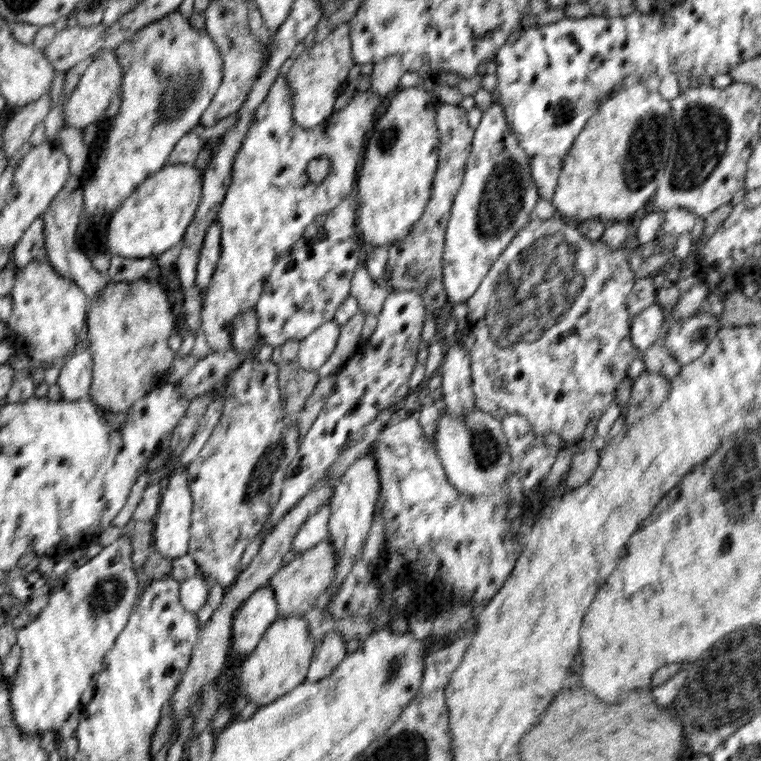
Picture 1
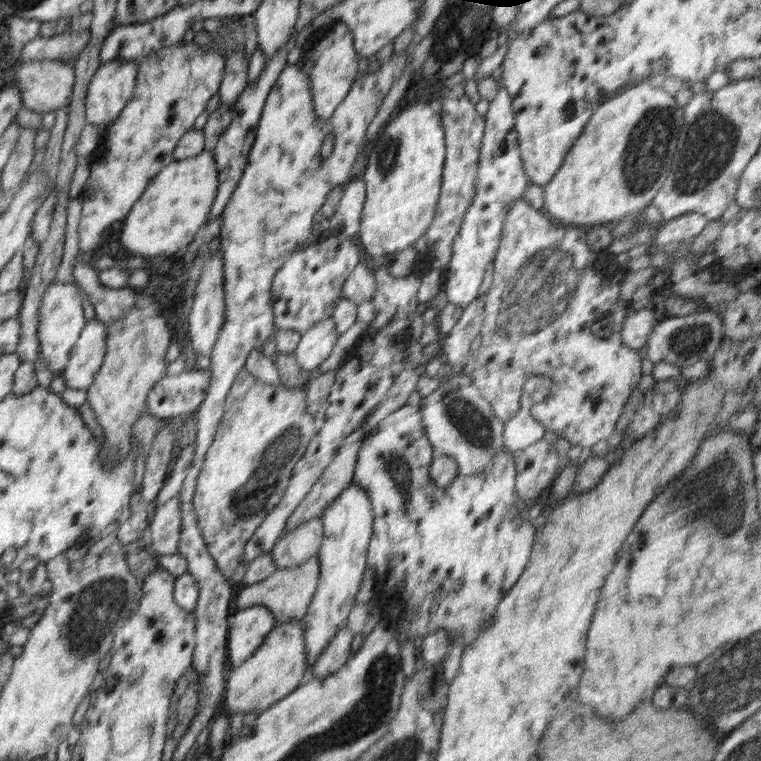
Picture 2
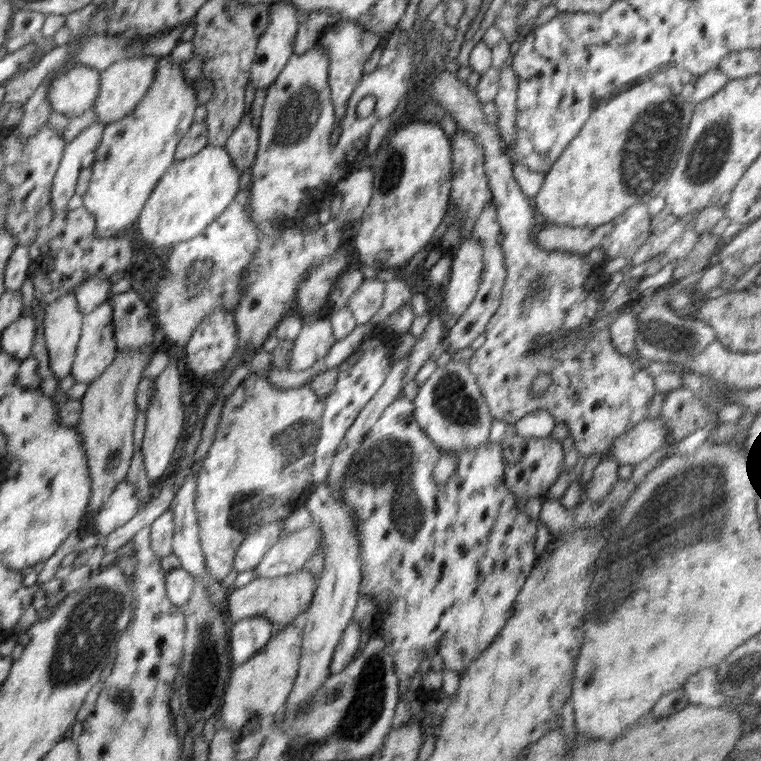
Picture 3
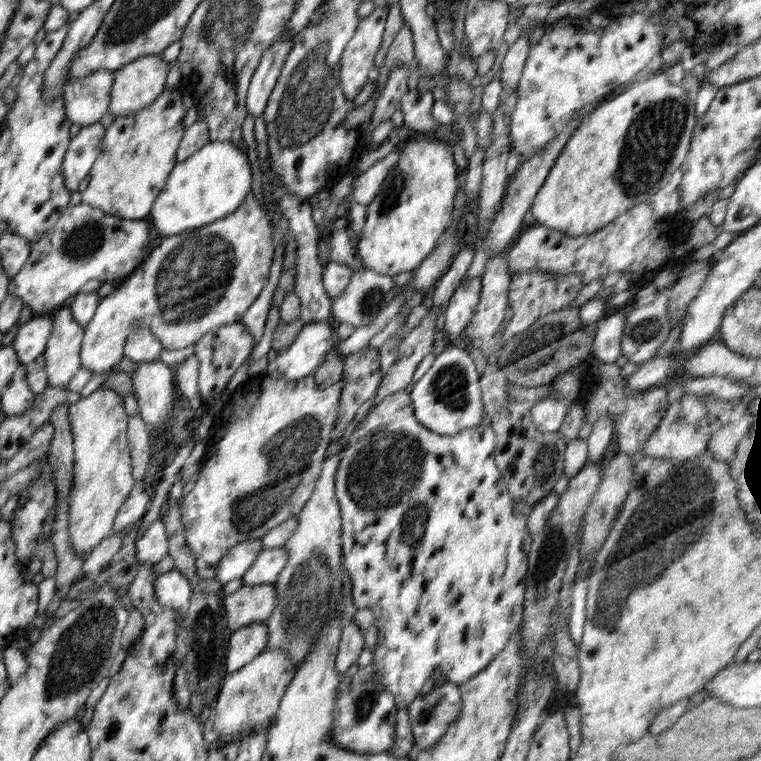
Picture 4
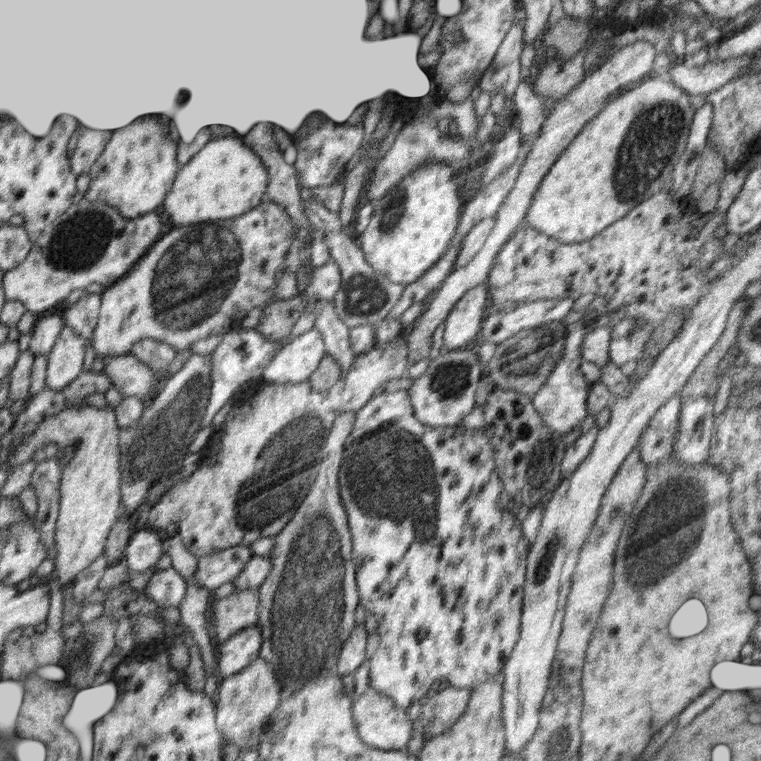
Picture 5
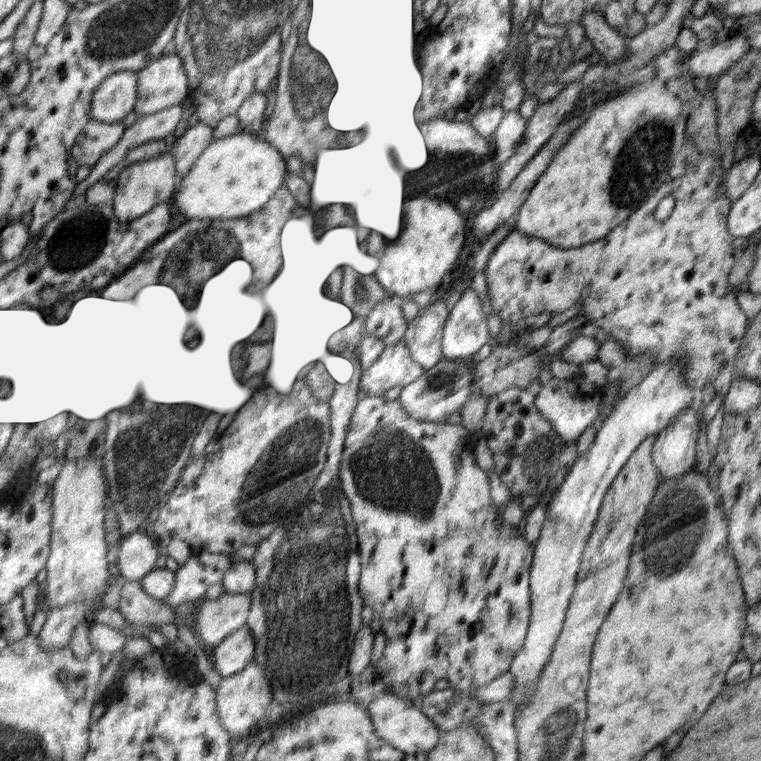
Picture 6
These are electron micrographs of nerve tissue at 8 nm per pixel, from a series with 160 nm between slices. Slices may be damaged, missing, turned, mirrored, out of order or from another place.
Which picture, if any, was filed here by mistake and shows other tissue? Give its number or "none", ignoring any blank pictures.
none

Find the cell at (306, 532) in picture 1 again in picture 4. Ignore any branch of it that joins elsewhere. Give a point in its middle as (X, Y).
(271, 562)

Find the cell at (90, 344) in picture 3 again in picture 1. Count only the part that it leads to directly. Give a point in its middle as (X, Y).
(75, 382)

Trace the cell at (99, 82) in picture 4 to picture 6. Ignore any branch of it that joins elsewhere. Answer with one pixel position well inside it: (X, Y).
(117, 96)

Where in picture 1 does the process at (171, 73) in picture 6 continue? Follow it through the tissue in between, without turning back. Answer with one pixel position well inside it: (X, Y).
(104, 77)

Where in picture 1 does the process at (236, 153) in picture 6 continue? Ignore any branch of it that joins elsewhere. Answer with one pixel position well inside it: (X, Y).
(155, 219)

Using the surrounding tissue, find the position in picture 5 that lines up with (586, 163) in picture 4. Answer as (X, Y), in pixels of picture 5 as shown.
(586, 163)

